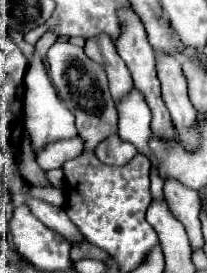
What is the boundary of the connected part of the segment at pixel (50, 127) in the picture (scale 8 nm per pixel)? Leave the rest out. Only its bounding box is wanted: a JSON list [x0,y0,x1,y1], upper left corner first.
[23,31,77,152]

